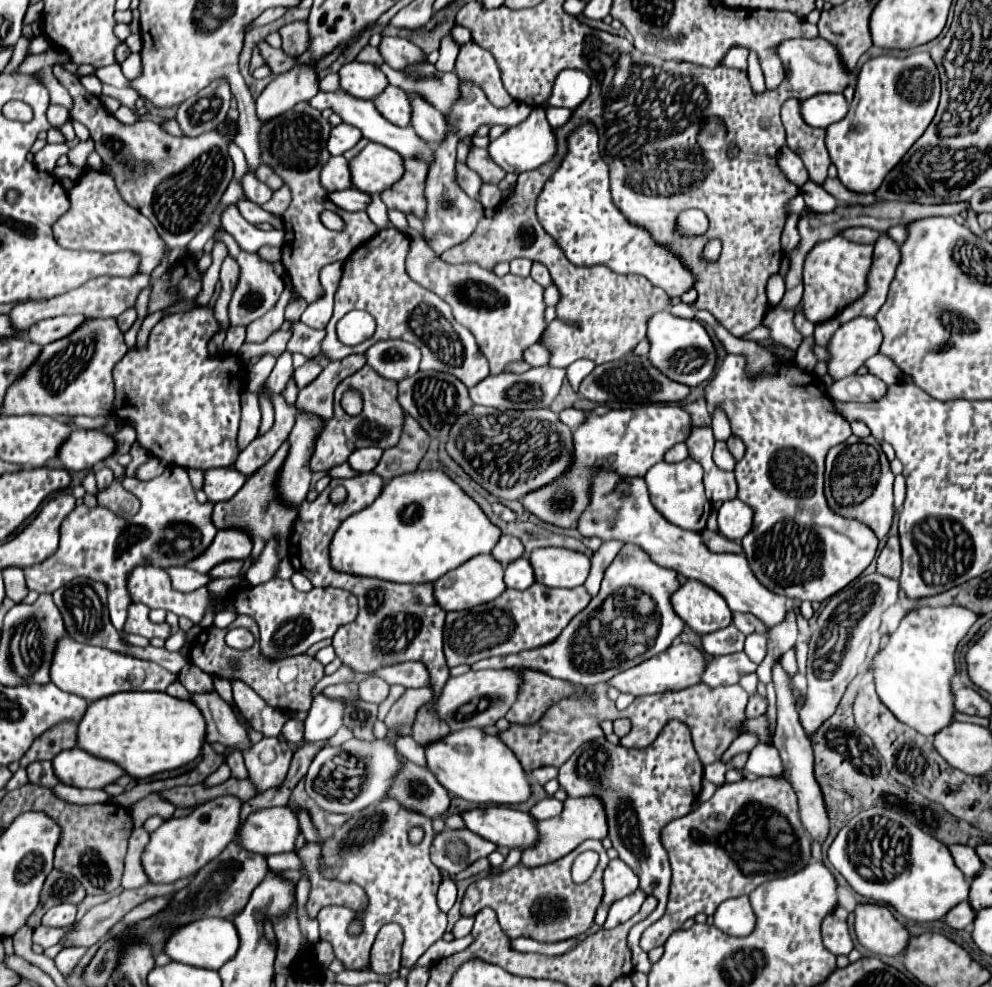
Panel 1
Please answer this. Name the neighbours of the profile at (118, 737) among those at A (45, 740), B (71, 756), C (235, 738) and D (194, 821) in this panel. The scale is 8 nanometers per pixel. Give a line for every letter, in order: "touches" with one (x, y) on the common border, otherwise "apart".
A: touches (76, 734)
B: touches (102, 759)
C: touches (202, 717)
D: apart

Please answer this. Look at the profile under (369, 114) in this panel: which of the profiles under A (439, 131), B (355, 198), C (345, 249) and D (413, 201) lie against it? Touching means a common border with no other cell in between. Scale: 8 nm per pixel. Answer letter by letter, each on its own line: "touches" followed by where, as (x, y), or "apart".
A: touches (418, 136)
B: apart
C: touches (314, 106)
D: touches (417, 156)

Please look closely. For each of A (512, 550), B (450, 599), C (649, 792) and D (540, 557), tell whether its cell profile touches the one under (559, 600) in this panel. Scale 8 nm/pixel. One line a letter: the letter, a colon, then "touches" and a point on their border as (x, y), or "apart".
A: apart
B: touches (478, 604)
C: apart
D: touches (558, 587)

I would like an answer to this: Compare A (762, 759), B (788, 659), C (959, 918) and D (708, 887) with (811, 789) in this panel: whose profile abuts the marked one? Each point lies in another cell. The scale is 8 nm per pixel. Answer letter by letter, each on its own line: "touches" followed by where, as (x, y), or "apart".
A: touches (779, 756)
B: touches (783, 669)
C: apart
D: touches (798, 808)

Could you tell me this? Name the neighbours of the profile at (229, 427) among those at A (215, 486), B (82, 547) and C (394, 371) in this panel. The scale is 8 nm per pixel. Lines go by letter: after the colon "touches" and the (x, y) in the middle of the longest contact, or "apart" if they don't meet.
A: touches (217, 467)
B: touches (177, 465)
C: apart

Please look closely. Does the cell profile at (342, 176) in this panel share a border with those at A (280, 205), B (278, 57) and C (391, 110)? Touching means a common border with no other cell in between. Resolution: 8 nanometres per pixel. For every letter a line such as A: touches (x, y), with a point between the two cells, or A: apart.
A: apart
B: apart
C: apart

